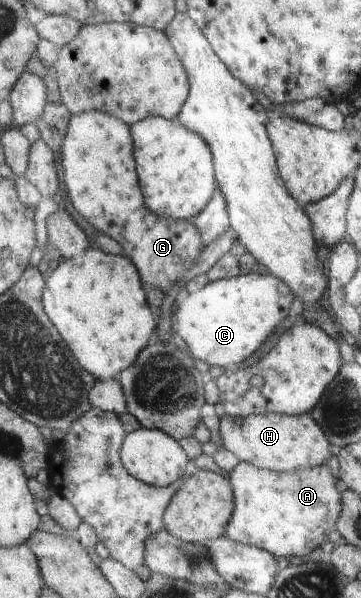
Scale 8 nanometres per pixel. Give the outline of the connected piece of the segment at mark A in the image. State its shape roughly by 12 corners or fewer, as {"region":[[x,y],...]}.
{"region":[[240,462],[226,536],[306,559],[338,530],[329,465]]}

